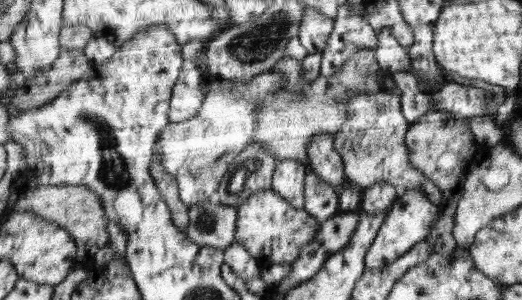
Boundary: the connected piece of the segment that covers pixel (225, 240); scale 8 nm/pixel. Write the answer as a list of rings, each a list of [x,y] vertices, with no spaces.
[[[216,199],[189,208],[186,236],[201,247],[224,251],[236,241],[237,208]]]

